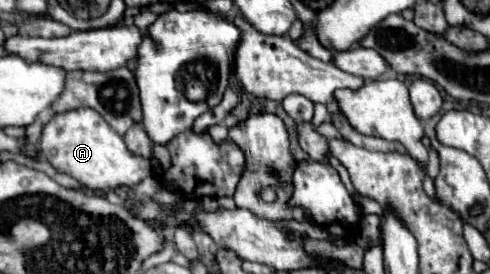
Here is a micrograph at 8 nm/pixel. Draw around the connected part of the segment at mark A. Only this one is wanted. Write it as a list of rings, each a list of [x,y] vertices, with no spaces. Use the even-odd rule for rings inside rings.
[[[90,107],[72,109],[66,113],[54,115],[42,131],[40,151],[48,159],[48,163],[70,177],[74,177],[80,185],[96,191],[110,191],[118,187],[134,187],[152,171],[152,163],[146,157],[134,155],[120,133],[116,133],[100,113]]]

